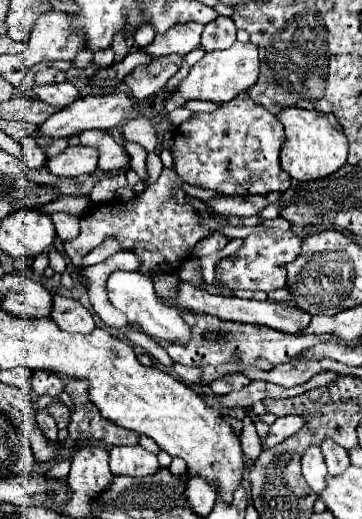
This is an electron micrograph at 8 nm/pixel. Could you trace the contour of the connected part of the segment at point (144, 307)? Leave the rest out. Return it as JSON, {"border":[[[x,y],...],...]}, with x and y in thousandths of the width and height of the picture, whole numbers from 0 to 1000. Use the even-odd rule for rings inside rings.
{"border":[[[320,520],[304,528],[298,536],[298,570],[304,582],[337,597],[354,609],[354,620],[376,620],[392,628],[392,636],[409,647],[436,647],[453,655],[475,655],[475,659],[519,659],[525,655],[525,632],[508,624],[508,617],[497,613],[497,601],[486,593],[464,593],[453,590],[436,570],[425,566],[425,551],[420,551],[420,536],[403,536],[403,528],[381,528],[381,524],[343,524],[343,520]]]}

